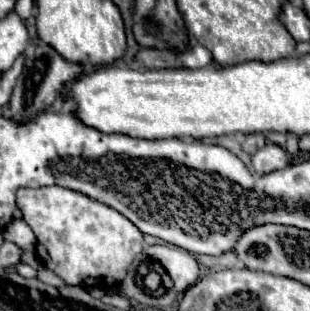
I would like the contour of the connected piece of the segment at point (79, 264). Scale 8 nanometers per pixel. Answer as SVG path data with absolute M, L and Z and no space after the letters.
M57 185L19 189L17 207L37 237L37 259L67 285L101 289L119 285L143 249L143 233L127 217L79 191Z

